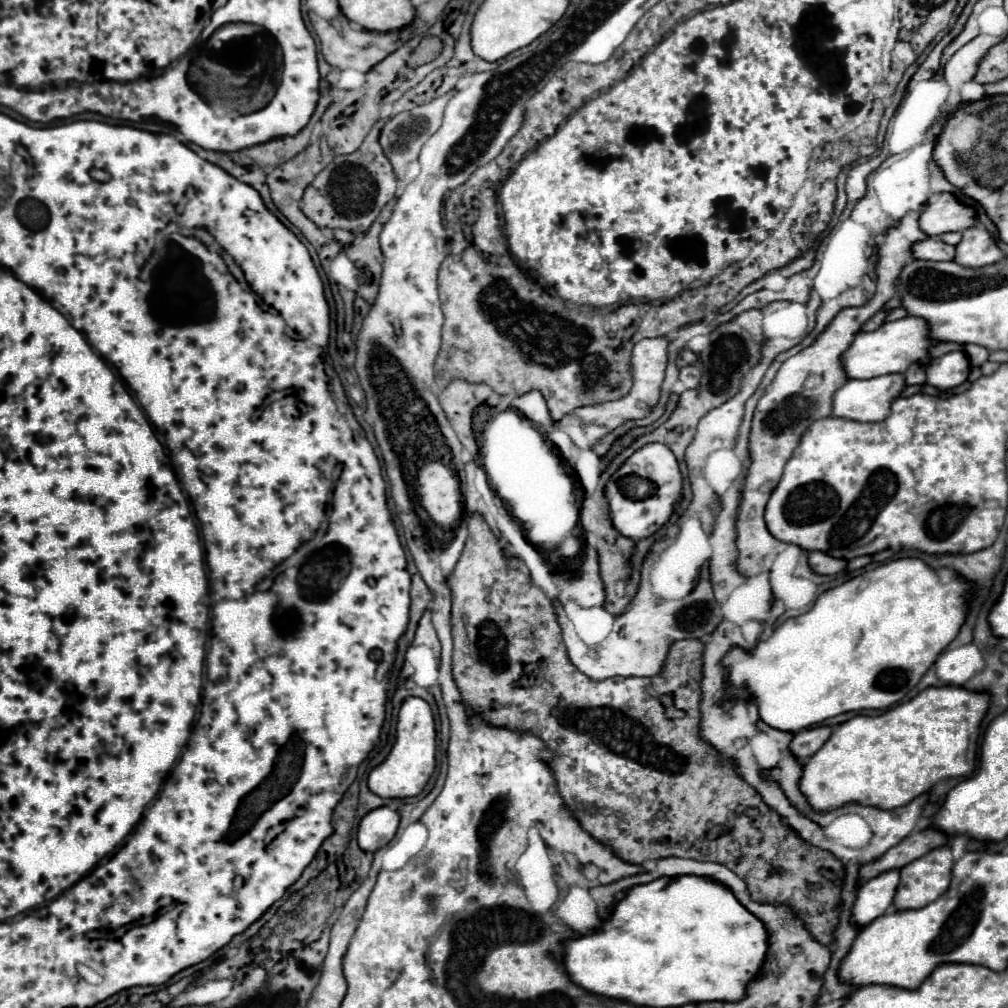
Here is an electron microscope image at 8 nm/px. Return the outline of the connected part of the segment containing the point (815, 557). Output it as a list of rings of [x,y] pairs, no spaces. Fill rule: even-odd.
[[[808,552],[808,562],[816,574],[838,574],[848,566],[844,560],[834,560],[834,556],[826,556],[826,552]]]

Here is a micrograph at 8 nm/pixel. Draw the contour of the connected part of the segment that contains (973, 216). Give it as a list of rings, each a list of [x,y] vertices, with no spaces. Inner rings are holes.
[[[950,192],[932,194],[920,216],[920,228],[928,236],[944,232],[962,232],[966,228],[972,228],[974,224],[978,224],[976,208],[958,202],[956,196]]]

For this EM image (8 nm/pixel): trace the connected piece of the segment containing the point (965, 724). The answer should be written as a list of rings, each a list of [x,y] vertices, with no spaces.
[[[938,686],[922,690],[912,700],[896,704],[880,716],[854,716],[840,724],[828,742],[804,764],[800,790],[806,794],[812,808],[820,812],[838,808],[846,802],[860,802],[884,810],[906,806],[940,780],[964,778],[974,772],[976,740],[980,736],[980,722],[986,716],[988,706],[988,692],[972,692],[962,686]]]

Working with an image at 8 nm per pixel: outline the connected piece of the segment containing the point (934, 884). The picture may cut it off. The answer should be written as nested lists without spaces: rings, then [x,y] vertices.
[[[948,846],[930,850],[926,856],[900,870],[900,884],[894,896],[898,910],[922,908],[944,894],[952,880],[954,858]]]

